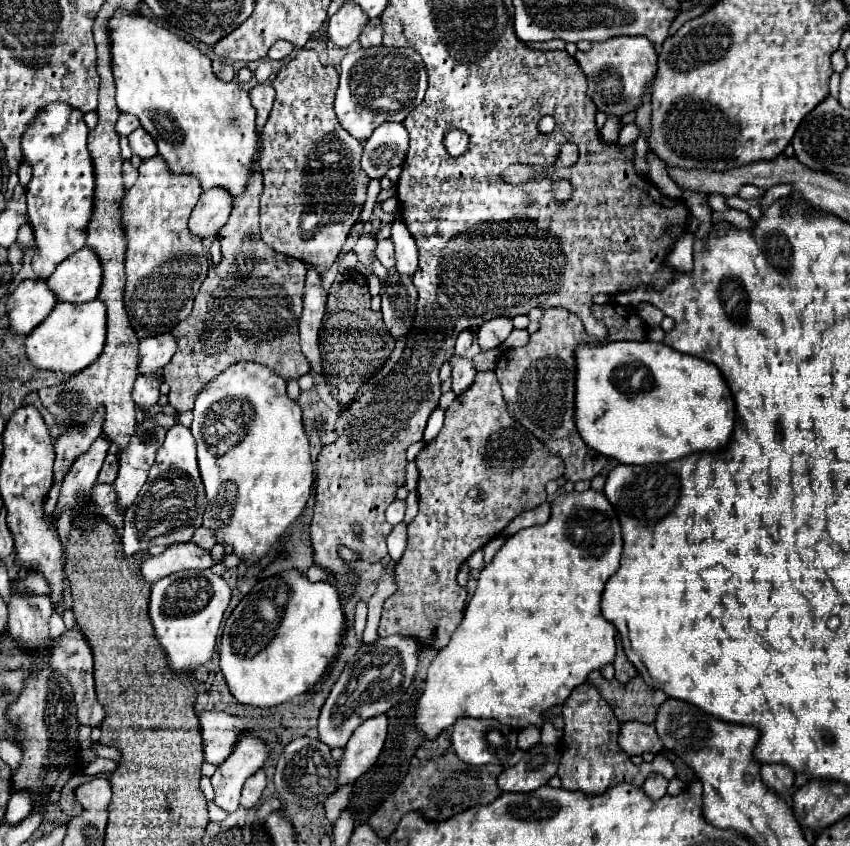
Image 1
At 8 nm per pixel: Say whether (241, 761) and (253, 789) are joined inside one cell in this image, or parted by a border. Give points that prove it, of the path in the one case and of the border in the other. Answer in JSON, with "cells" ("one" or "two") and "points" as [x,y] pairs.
{"cells":"two","points":[[240,805],[241,792],[243,786],[245,785],[245,782],[253,774],[255,774],[255,772],[258,772],[260,769],[264,769]]}

